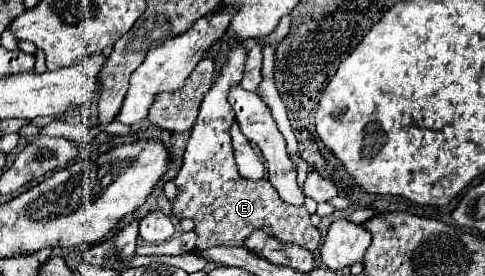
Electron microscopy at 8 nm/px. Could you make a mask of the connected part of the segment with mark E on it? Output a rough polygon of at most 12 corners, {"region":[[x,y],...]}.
{"region":[[246,44],[228,52],[202,100],[174,184],[196,250],[242,246],[262,226],[316,252],[304,206],[240,178],[228,92]]}

